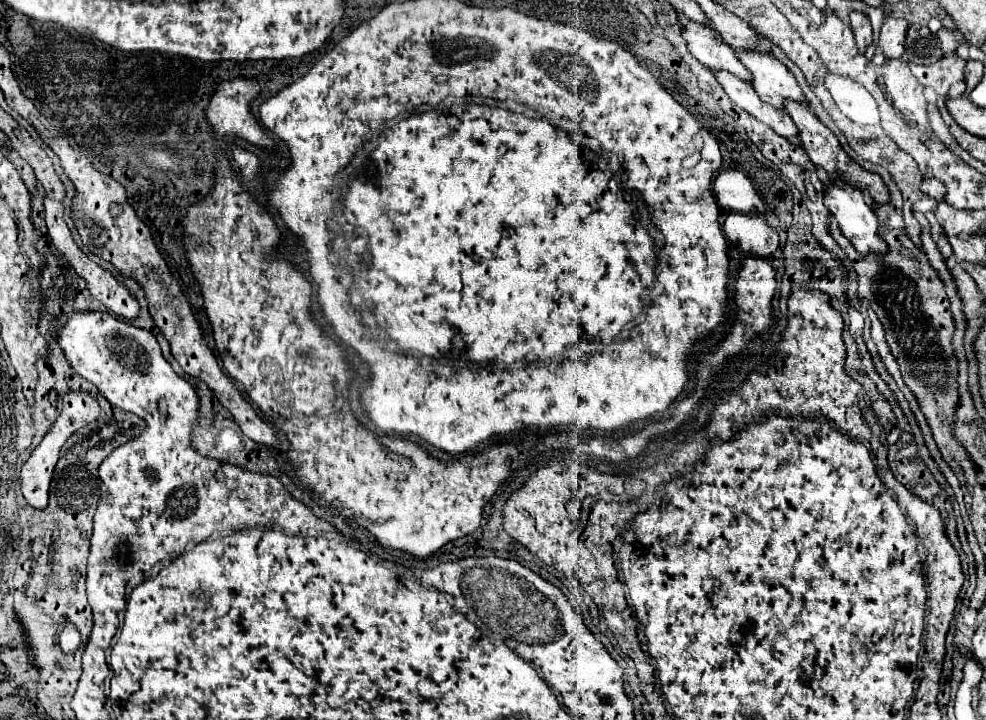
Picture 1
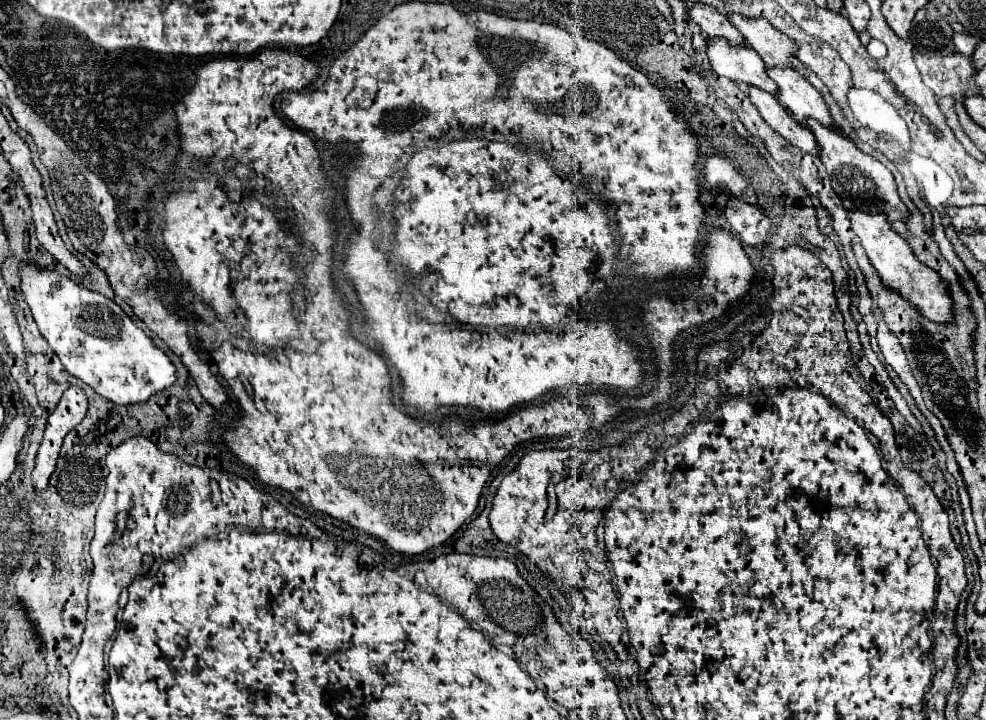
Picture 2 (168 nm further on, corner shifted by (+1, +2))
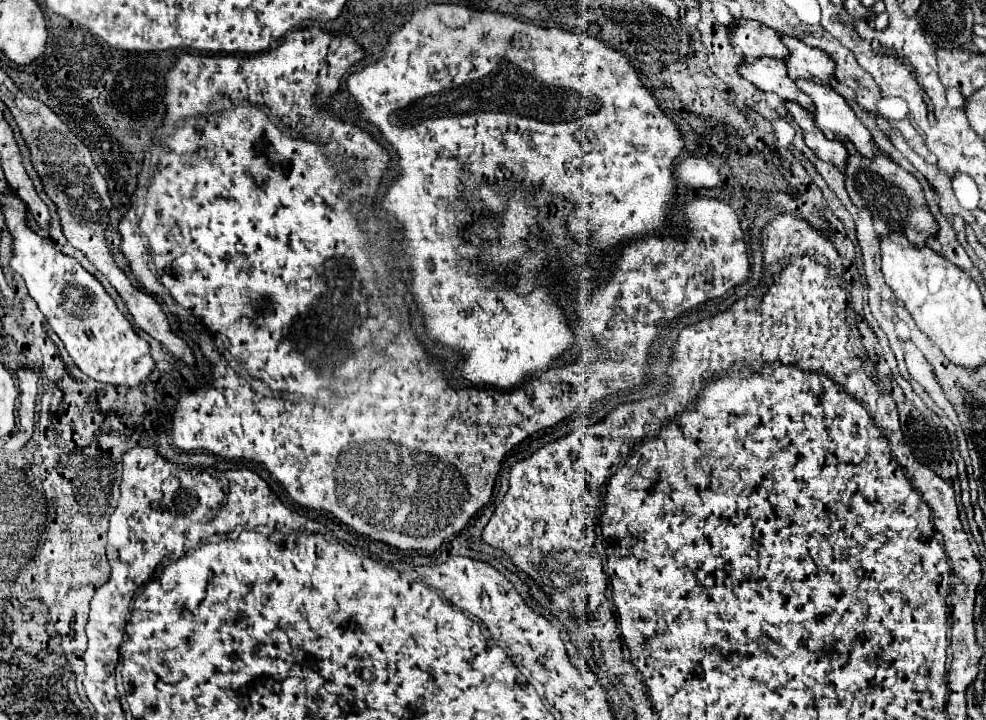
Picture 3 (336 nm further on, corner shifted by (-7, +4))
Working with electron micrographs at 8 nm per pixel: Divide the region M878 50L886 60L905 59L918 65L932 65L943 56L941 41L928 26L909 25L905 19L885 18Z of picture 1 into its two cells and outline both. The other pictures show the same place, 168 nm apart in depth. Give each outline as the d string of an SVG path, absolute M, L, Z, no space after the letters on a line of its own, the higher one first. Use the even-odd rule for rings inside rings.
M885 18L880 31L878 50L886 60L904 59L904 42L909 23L905 19Z
M909 25L904 42L904 59L918 65L932 65L943 56L941 41L928 26Z

